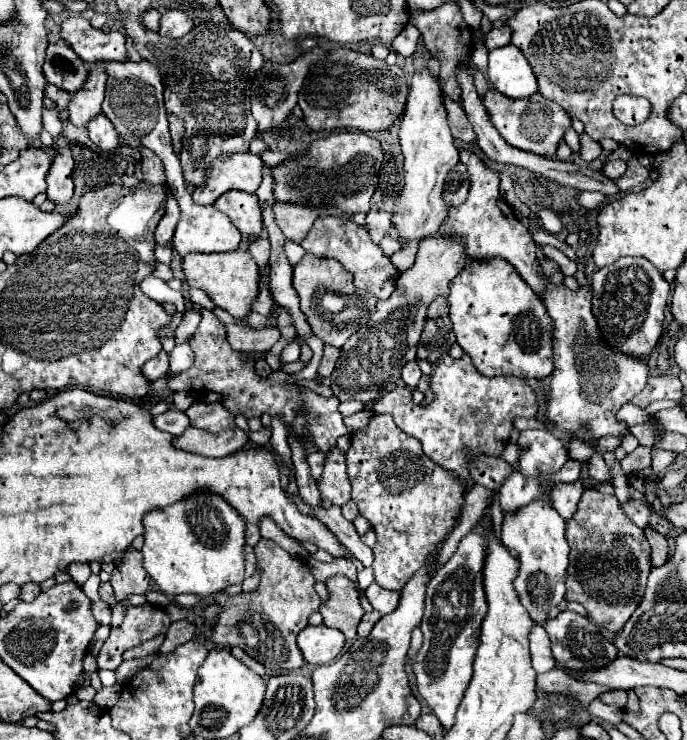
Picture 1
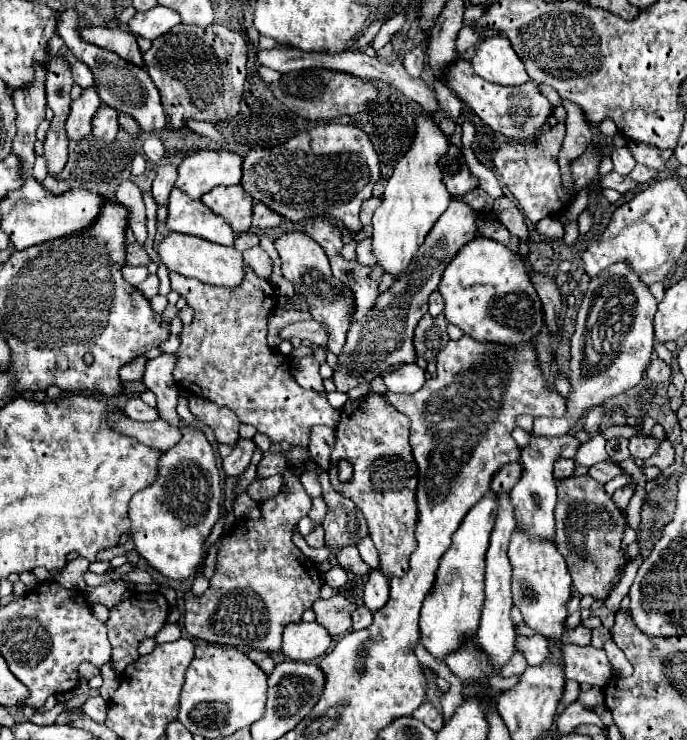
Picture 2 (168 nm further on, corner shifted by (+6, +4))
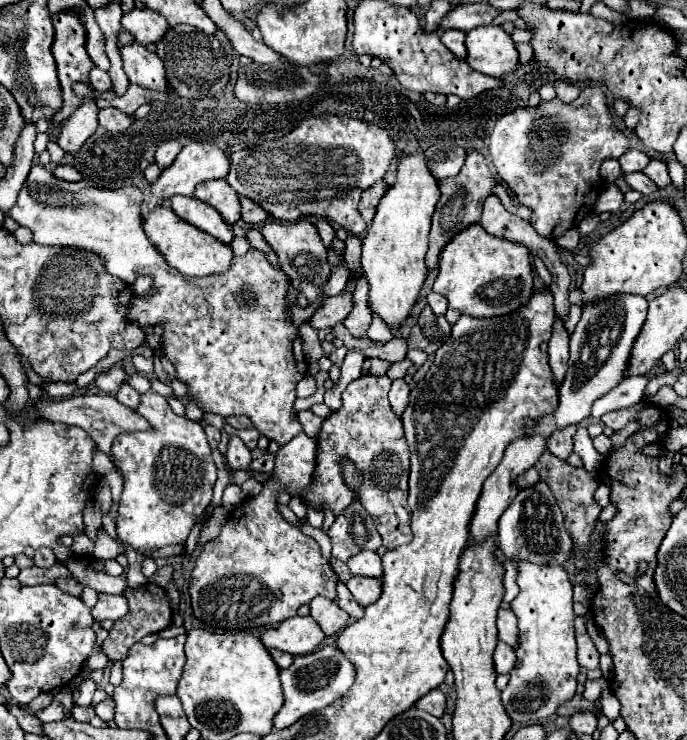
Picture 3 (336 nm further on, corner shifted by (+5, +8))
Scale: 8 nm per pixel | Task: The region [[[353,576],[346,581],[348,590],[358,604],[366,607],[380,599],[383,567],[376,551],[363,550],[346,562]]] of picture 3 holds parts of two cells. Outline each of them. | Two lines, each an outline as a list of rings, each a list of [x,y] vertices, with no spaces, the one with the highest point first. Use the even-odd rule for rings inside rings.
[[[363,550],[351,556],[346,562],[350,573],[356,576],[381,578],[383,567],[380,556],[376,551]]]
[[[353,575],[345,584],[356,602],[363,607],[374,604],[380,599],[382,593],[381,578]]]

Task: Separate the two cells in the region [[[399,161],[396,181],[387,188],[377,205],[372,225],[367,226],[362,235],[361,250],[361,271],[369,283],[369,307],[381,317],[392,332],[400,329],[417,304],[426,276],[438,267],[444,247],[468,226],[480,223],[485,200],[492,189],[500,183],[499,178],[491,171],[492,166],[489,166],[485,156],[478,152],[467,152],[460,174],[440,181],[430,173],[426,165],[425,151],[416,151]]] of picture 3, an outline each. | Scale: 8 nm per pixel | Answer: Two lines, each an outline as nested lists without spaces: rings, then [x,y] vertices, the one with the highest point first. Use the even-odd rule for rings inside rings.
[[[416,151],[401,158],[396,181],[387,188],[376,207],[372,225],[362,237],[361,271],[369,283],[369,307],[396,332],[420,299],[422,285],[428,275],[425,265],[431,221],[440,201],[439,181],[430,173],[425,151]]]
[[[467,152],[466,161],[464,161],[464,167],[460,174],[439,181],[441,197],[432,217],[428,251],[425,256],[428,273],[436,270],[442,250],[457,234],[472,224],[480,223],[485,200],[492,189],[500,183],[499,178],[491,171],[491,167],[485,156],[481,156],[478,152]]]

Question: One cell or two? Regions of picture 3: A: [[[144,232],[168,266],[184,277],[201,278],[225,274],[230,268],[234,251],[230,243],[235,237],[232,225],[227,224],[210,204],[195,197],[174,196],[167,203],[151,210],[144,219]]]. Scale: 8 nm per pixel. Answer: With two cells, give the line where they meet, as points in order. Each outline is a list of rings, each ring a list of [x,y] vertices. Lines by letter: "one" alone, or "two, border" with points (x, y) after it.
A: two, border (167, 203), (179, 217), (229, 245)

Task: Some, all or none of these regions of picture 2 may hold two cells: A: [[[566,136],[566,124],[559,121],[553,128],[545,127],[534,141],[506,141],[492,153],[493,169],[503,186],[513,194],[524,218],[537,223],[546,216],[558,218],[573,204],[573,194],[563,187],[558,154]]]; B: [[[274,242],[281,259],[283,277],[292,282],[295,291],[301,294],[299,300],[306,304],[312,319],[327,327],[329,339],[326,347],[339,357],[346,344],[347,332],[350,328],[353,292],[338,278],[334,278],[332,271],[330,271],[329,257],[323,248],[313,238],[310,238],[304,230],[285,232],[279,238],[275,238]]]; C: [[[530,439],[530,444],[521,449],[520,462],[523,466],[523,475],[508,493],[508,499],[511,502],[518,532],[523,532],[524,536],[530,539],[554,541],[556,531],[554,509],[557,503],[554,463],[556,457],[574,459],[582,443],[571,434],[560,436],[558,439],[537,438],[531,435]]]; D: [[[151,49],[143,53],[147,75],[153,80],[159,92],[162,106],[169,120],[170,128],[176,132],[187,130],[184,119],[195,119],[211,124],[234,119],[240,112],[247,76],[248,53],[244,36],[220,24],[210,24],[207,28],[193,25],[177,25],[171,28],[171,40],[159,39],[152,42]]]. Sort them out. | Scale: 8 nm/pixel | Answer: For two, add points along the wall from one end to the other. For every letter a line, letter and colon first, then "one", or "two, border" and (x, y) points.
A: one
B: one
C: one
D: one

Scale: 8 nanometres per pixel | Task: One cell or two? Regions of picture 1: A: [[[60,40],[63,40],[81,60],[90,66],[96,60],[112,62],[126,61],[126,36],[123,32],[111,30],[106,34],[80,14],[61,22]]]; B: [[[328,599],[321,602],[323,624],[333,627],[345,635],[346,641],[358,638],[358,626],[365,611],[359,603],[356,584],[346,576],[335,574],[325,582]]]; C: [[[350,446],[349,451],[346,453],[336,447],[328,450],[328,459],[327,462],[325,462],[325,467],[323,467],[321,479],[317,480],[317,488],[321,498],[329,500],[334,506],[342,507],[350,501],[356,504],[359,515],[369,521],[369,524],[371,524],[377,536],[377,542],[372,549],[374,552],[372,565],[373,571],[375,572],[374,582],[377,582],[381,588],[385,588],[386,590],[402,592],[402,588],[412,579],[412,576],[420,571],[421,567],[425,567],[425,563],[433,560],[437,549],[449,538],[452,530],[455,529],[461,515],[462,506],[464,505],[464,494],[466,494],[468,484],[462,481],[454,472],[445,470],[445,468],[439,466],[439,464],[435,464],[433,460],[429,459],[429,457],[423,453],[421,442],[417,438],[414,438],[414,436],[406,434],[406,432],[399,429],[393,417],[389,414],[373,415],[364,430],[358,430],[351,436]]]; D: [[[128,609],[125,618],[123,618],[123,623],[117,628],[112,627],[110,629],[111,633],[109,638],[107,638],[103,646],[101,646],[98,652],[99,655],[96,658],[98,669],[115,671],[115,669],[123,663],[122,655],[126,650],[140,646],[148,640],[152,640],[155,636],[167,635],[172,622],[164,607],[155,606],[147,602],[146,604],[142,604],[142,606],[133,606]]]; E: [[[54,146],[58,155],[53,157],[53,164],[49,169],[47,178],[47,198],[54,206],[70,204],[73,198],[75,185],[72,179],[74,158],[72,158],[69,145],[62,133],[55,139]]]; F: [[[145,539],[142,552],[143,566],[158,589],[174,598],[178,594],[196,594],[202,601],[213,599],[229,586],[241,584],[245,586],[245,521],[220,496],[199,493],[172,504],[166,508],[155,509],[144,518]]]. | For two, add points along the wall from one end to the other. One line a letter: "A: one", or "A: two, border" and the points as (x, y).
A: one
B: one
C: two, border (345, 453), (345, 471), (351, 488), (350, 495), (352, 500)
D: one
E: one
F: one

